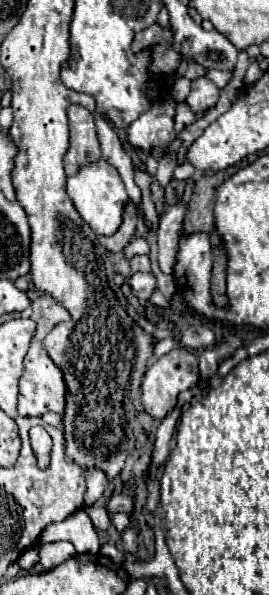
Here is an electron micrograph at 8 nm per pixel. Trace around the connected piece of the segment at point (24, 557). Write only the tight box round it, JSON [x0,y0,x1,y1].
[17,548,39,572]

